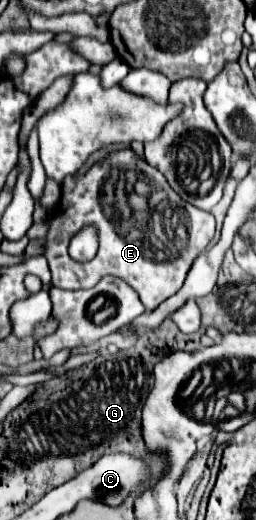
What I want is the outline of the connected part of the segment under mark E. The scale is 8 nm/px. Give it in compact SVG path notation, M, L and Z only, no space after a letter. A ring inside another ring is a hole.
M124 148L92 164L86 174L68 174L62 180L62 198L50 218L44 256L50 264L52 286L56 288L90 288L102 276L114 274L124 278L140 294L146 310L156 310L182 288L192 262L214 238L214 228L216 224L210 212L182 200L156 168L138 158L130 148ZM146 188L164 190L164 200L152 198ZM140 190L144 190L142 194L146 194L148 200L144 200L144 196L142 200L132 198ZM140 206L146 206L146 210L140 210ZM84 224L98 226L100 248L90 262L76 262L68 254L68 242Z

